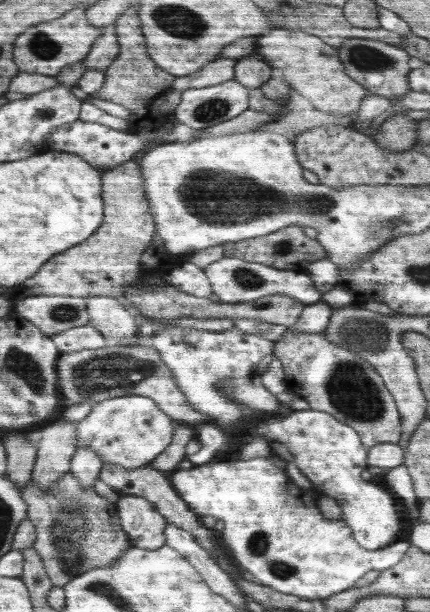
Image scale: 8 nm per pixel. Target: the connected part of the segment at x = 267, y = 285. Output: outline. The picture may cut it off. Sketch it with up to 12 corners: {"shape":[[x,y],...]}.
{"shape":[[222,257],[203,270],[222,303],[322,299],[306,272]]}

